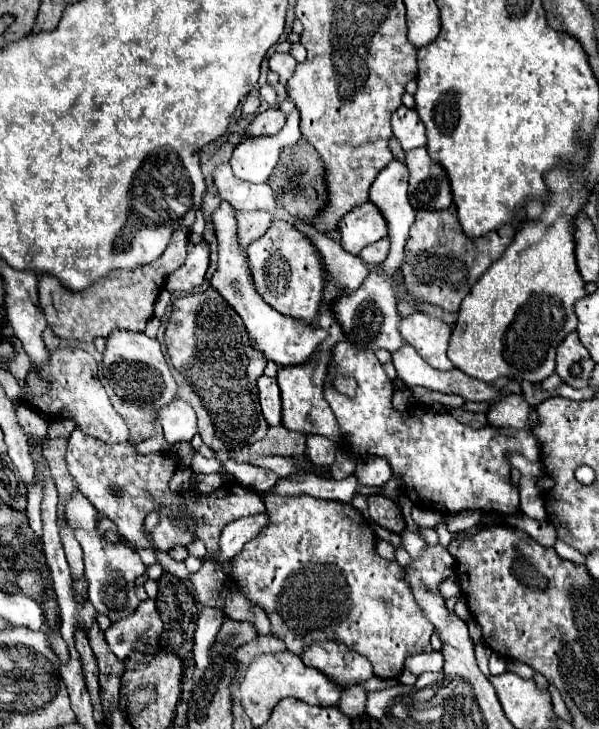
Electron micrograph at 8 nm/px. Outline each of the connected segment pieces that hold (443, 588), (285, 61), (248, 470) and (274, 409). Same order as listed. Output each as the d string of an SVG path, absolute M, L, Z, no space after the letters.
M451 575L451 577L447 577L445 581L441 581L441 583L437 585L437 593L439 593L441 597L453 597L453 595L457 595L457 593L459 593L457 577Z
M273 53L273 55L269 57L269 69L279 75L279 81L281 81L283 85L285 85L285 83L289 81L289 77L293 75L295 65L297 65L297 61L295 61L289 53Z
M223 461L225 471L233 477L233 481L237 481L239 485L245 485L257 493L263 493L267 489L273 489L283 477L279 477L277 473L263 469L263 467L255 467L249 463L233 463L233 461Z
M259 377L257 381L259 387L259 401L261 401L261 411L269 427L281 423L281 397L277 391L277 379L271 377Z

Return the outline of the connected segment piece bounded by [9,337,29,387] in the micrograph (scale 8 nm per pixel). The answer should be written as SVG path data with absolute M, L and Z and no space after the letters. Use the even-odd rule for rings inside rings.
M13 337L13 343L17 349L17 355L15 355L13 363L9 363L9 371L19 381L19 385L23 387L25 385L25 371L29 371L29 359L25 359L25 353L21 351L21 343L17 343L15 337Z

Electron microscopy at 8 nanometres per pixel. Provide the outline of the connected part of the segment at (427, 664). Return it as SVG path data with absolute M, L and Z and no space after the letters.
M441 651L411 655L411 657L405 661L405 667L407 667L413 675L421 675L421 673L425 673L425 671L441 671L441 667L443 667L443 655L441 655Z

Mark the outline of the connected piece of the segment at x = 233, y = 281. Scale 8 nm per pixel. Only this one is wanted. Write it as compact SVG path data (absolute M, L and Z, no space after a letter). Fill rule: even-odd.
M223 201L211 213L211 223L215 229L215 237L217 237L217 255L219 255L217 271L211 277L211 287L239 313L239 317L245 323L245 331L253 343L253 349L261 351L267 361L273 361L279 367L305 365L311 361L317 347L327 339L327 333L321 327L313 327L301 319L293 319L279 311L273 311L273 307L261 299L261 295L255 289L255 281L253 281L253 275L247 263L247 253L241 249L237 241L235 213L237 211L227 201Z

